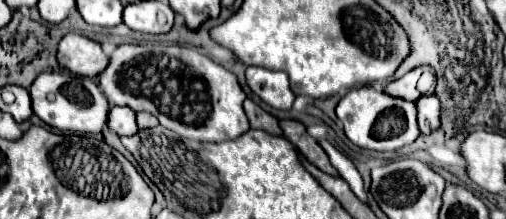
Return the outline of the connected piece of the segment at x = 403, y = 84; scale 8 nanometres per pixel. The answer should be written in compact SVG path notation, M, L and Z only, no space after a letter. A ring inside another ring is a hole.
M417 66L417 68L413 68L413 70L409 70L403 78L399 78L399 80L395 80L395 82L389 82L389 84L387 84L387 92L389 92L391 96L399 96L399 98L405 98L405 100L411 100L411 102L415 102L415 100L421 98L421 96L431 96L431 94L435 92L435 86L431 86L429 92L421 92L421 90L417 88L417 82L419 82L419 78L421 78L421 74L423 74L423 68L425 68L425 66Z

